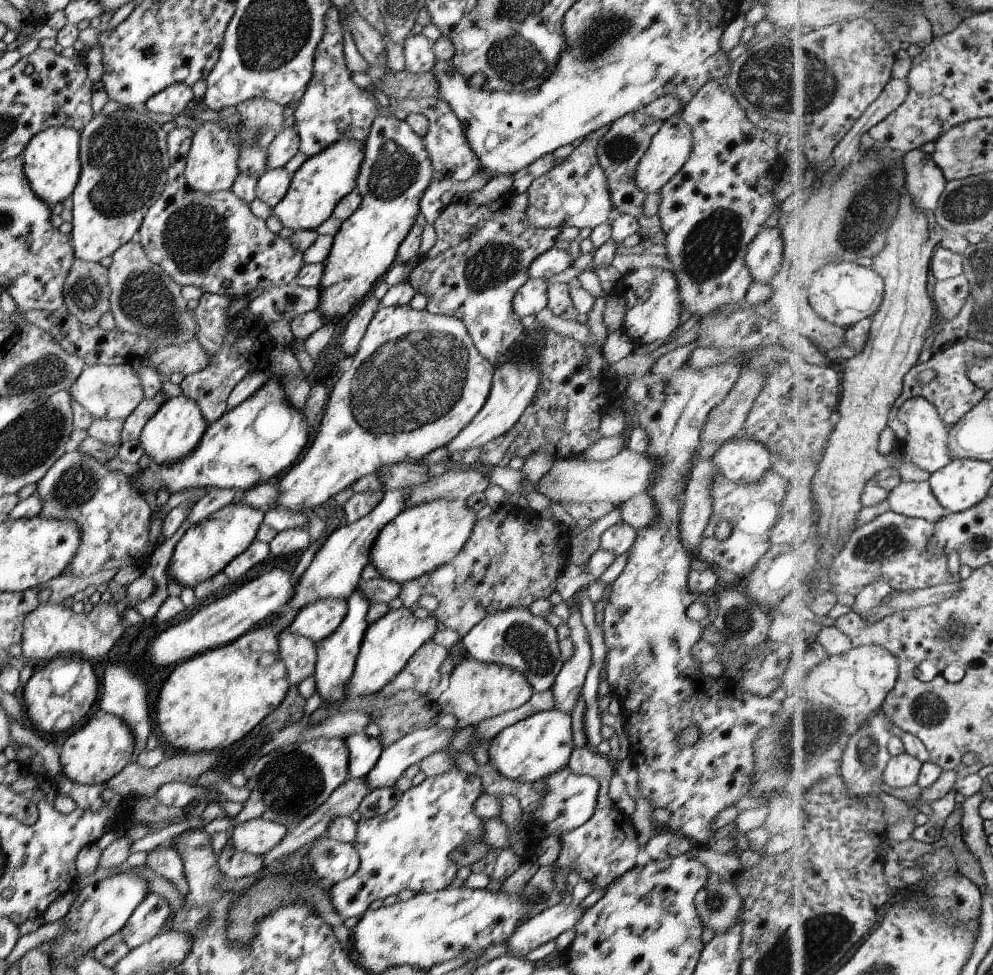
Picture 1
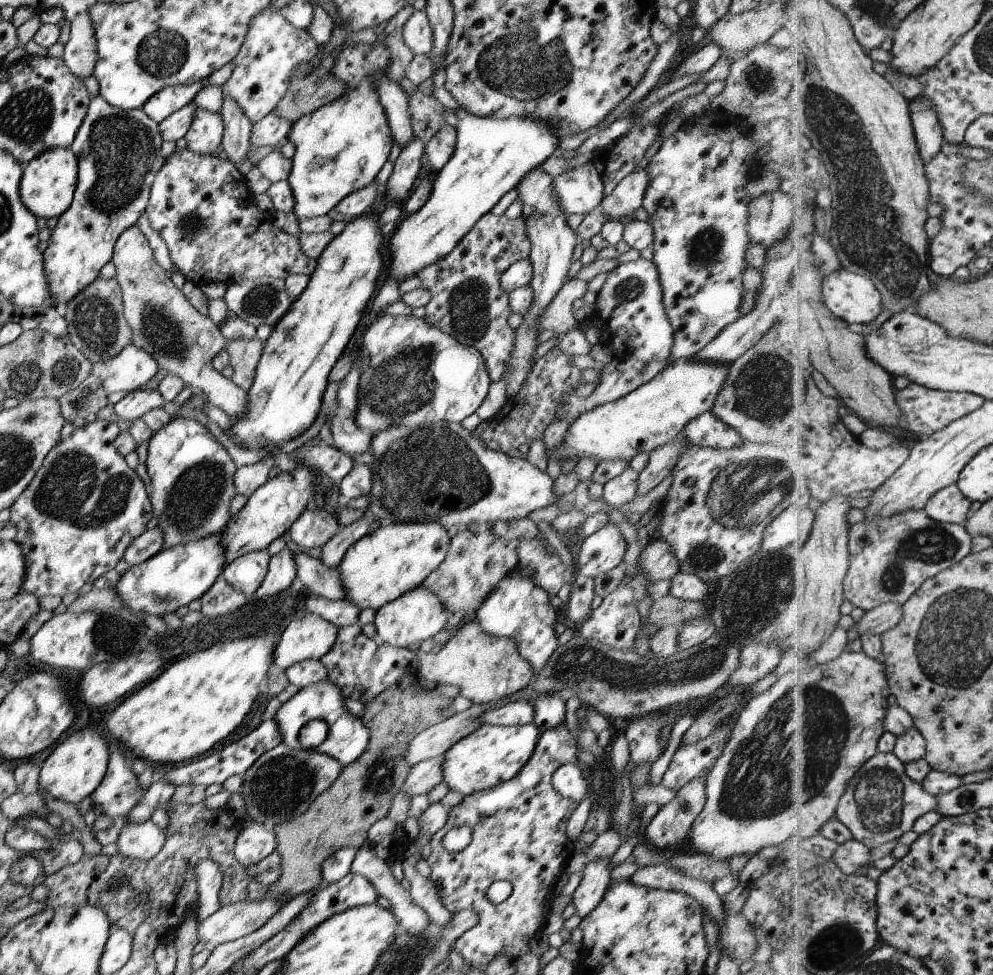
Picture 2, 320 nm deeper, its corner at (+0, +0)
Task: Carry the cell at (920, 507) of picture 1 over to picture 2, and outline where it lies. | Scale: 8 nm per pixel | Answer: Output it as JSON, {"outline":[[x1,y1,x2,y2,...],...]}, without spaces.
{"outline":[[953,484,939,489,934,498,925,506,925,512,932,520,939,523,964,525,973,502,961,492,959,486]]}

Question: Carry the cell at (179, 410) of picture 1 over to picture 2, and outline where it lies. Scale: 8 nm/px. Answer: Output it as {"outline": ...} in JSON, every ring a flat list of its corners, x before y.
{"outline":[[171,417,163,428,153,432,149,438,144,464,151,481,149,484,151,494,148,500,152,516,157,518,157,526,163,532,162,549,189,544,209,534,218,534,223,531,230,520,229,502,233,496,236,496,233,490,233,476,236,468,226,451,215,441,205,426,201,426,192,418]]}

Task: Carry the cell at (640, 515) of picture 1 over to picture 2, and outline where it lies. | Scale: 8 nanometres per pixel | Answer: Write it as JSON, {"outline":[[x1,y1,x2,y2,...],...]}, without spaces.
{"outline":[[629,466,619,474,603,484,602,500,611,507,619,508,621,505,633,500,637,492,638,473]]}

